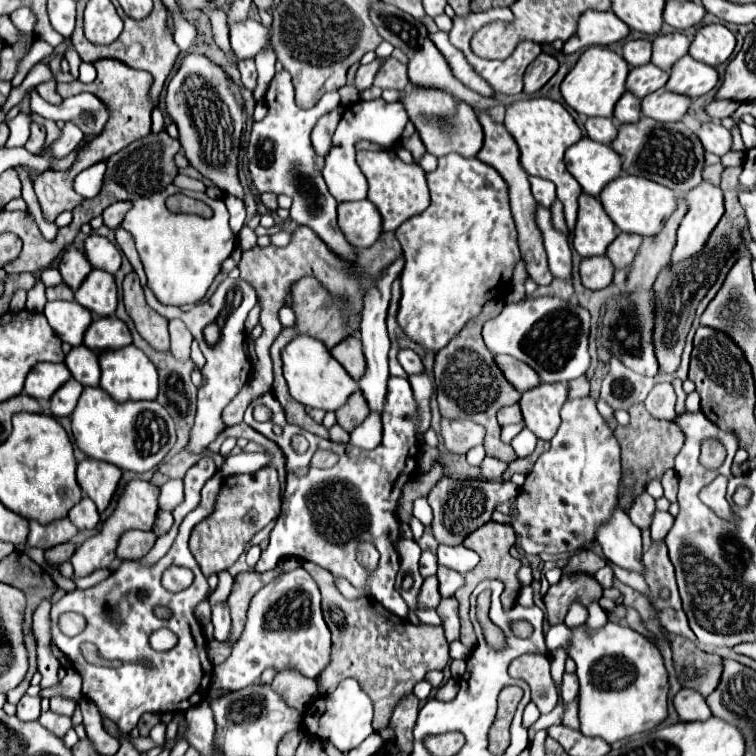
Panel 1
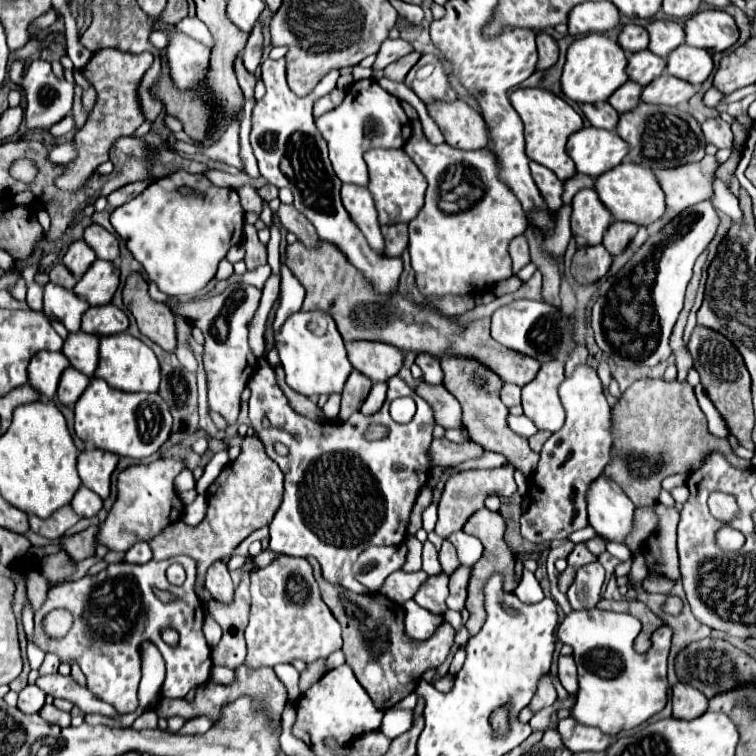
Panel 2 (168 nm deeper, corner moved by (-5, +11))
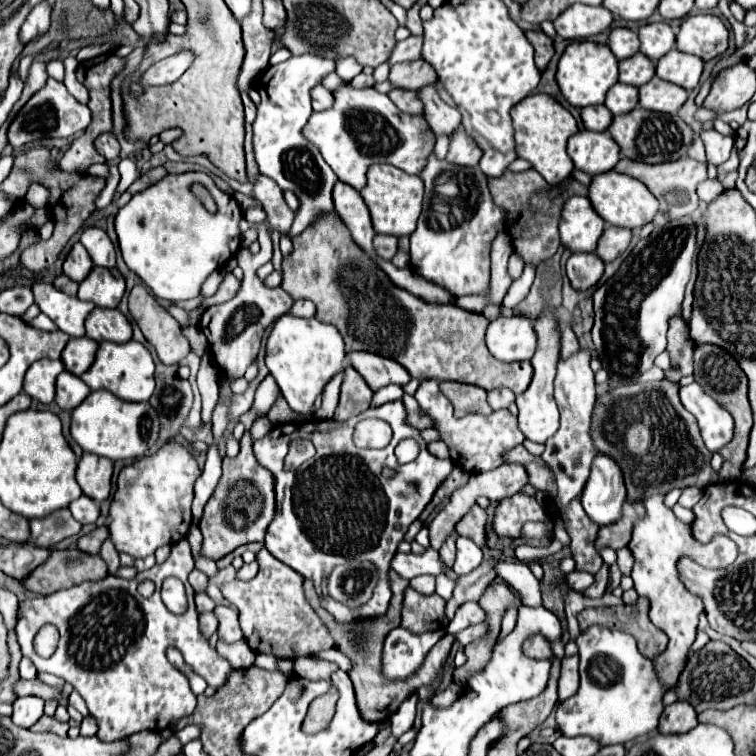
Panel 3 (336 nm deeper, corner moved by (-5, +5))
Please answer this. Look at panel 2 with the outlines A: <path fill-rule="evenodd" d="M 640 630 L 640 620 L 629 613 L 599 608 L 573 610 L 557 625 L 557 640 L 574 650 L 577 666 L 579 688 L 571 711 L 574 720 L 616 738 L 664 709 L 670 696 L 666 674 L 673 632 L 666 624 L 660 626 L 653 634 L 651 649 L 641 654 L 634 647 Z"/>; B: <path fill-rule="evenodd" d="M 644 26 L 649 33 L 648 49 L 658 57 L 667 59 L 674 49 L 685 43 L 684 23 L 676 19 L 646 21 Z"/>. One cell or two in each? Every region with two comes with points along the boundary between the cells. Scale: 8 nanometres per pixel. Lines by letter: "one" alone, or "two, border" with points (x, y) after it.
A: one
B: one

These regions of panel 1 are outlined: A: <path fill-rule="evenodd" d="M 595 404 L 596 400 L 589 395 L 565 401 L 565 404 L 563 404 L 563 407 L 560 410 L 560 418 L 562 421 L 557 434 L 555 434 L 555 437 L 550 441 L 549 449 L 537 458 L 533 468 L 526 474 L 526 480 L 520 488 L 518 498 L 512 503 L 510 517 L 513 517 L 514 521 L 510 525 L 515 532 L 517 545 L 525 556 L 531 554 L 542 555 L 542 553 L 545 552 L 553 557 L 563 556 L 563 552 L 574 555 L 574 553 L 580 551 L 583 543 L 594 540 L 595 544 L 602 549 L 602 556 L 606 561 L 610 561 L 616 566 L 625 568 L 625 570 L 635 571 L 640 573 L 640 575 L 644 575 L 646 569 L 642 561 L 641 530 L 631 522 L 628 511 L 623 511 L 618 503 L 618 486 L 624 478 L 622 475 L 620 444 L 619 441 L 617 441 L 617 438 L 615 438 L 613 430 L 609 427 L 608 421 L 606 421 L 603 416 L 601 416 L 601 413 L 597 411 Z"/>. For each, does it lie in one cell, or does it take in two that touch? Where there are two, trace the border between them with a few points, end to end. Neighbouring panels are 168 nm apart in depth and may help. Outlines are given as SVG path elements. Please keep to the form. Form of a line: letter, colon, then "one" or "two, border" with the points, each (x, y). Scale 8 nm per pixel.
A: two, border (618, 503), (612, 509), (611, 515), (596, 529), (594, 539)

